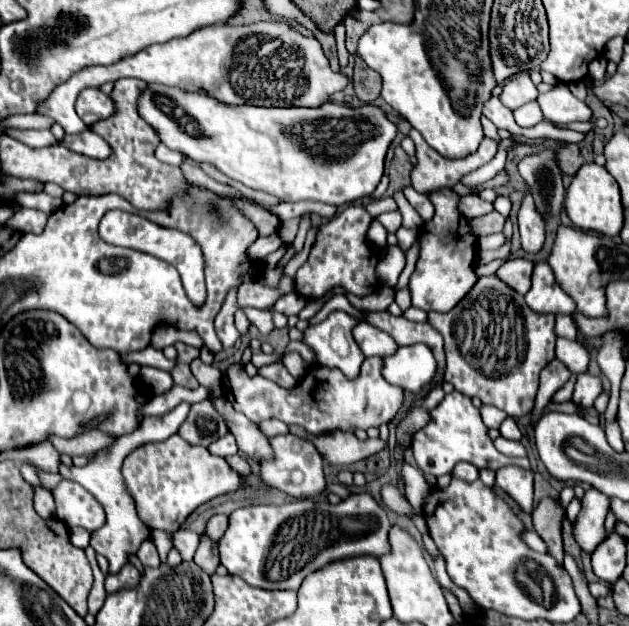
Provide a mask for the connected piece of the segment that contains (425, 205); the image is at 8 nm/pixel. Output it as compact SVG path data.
M406 186L406 188L404 188L404 196L406 196L406 200L414 206L414 210L420 214L420 218L424 220L424 223L432 219L434 206L432 206L432 202L430 202L430 198L428 198L426 194L420 194L420 192L416 192L412 186Z

